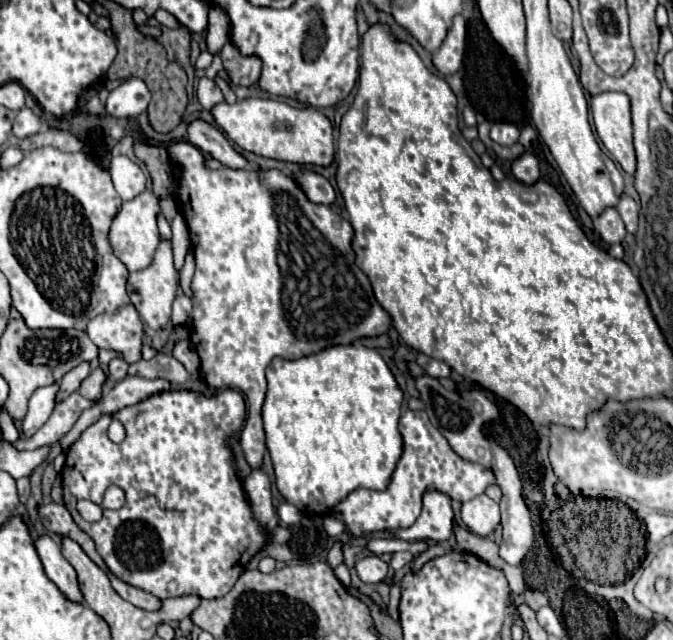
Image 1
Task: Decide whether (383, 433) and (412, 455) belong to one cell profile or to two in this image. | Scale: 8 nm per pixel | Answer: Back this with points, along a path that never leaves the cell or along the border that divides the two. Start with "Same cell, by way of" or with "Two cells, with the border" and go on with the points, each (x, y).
Two cells, with the border (365, 488), (379, 491), (386, 489), (388, 486), (392, 473), (402, 456), (403, 439), (399, 432), (399, 420), (404, 411)

